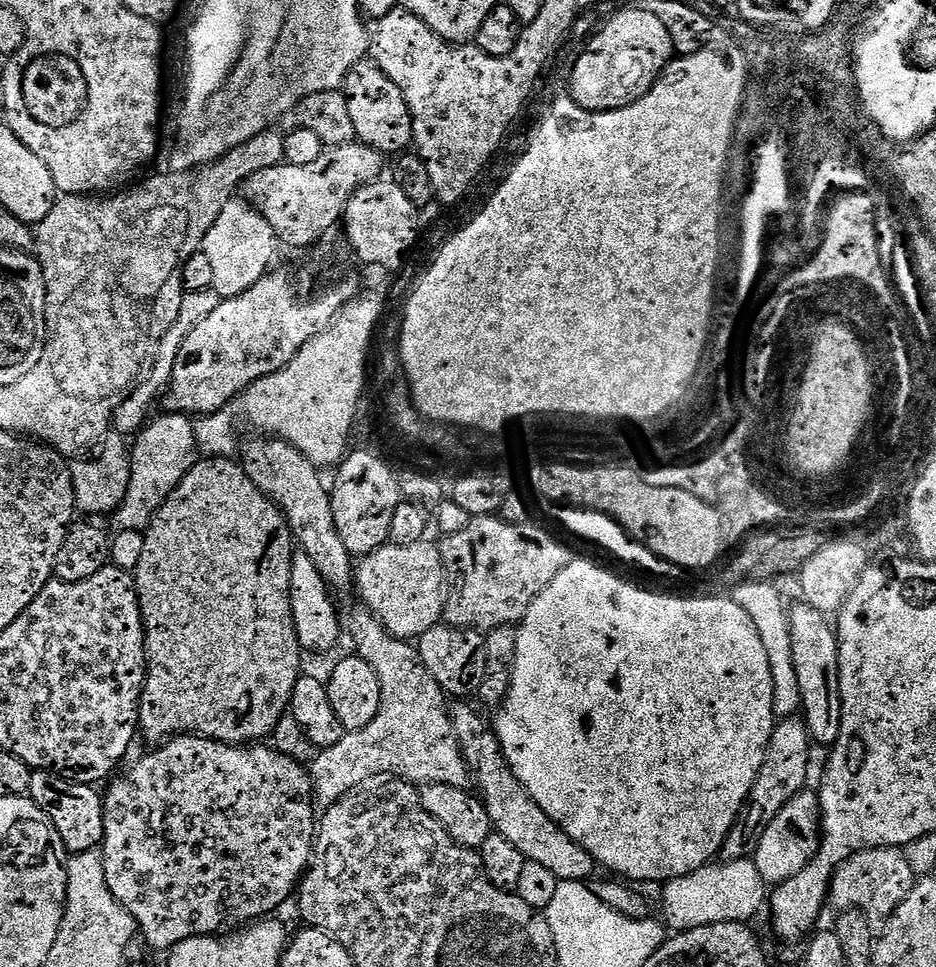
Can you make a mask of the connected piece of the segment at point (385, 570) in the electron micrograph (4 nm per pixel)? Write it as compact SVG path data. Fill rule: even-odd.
M422 539L414 545L396 545L388 542L384 547L377 549L363 557L354 568L354 588L360 591L365 600L367 611L371 612L392 636L397 640L415 641L426 634L426 630L435 628L441 623L446 603L446 573L444 559L439 547L435 543L428 544Z

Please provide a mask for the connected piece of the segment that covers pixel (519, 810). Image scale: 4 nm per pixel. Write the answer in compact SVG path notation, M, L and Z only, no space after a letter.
M468 702L453 703L450 711L460 749L464 751L464 761L474 777L475 787L480 787L478 795L484 801L484 809L488 812L493 829L502 838L506 838L506 842L518 846L525 861L533 860L538 862L538 866L546 866L546 870L550 870L557 881L591 881L598 872L596 859L586 850L582 850L582 846L578 846L578 842L574 842L570 834L559 828L542 810L542 806L538 806L538 802L534 802L520 779L512 773L493 725L489 721L487 724Z

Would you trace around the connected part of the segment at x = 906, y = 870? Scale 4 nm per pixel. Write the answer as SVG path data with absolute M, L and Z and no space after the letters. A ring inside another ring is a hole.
M868 848L865 852L855 852L848 861L840 865L836 870L836 875L832 877L830 889L831 907L836 907L837 913L848 912L852 909L863 909L864 901L870 905L894 913L898 906L910 894L910 890L916 887L918 877L910 868L910 862L905 858L903 851L898 848Z

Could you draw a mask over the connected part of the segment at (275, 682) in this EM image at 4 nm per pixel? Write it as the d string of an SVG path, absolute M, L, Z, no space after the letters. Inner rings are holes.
M207 457L195 461L189 472L168 496L156 512L156 517L146 529L142 556L134 571L137 596L140 599L144 632L147 640L148 676L144 683L144 693L140 699L140 726L142 736L152 746L167 742L174 736L204 736L223 744L251 746L271 737L280 719L289 711L292 691L296 680L302 675L300 656L302 649L296 637L295 622L291 608L291 568L294 553L294 537L288 519L275 502L245 474L244 468L229 457Z

